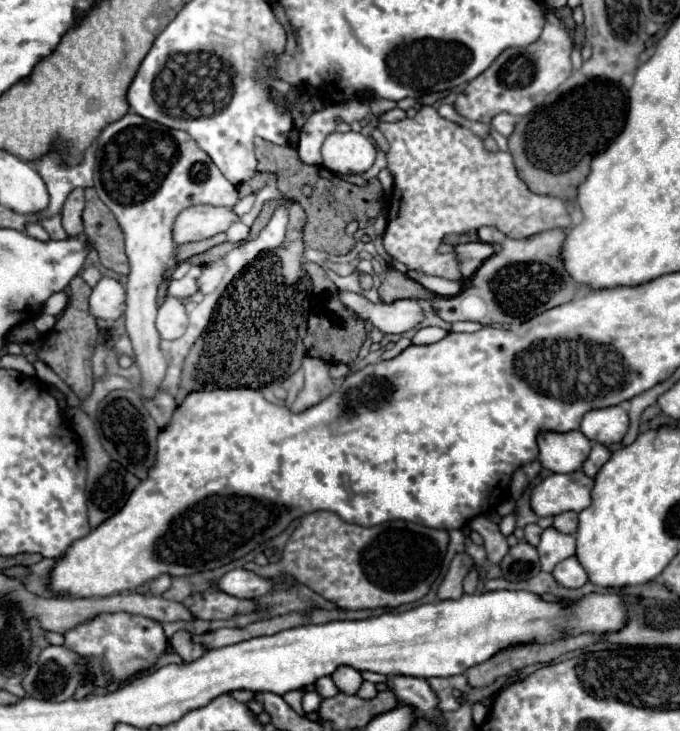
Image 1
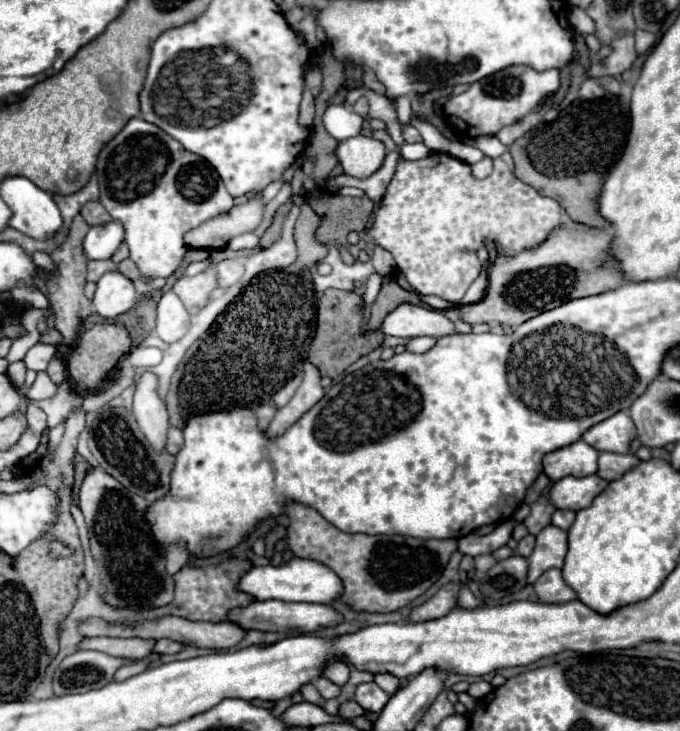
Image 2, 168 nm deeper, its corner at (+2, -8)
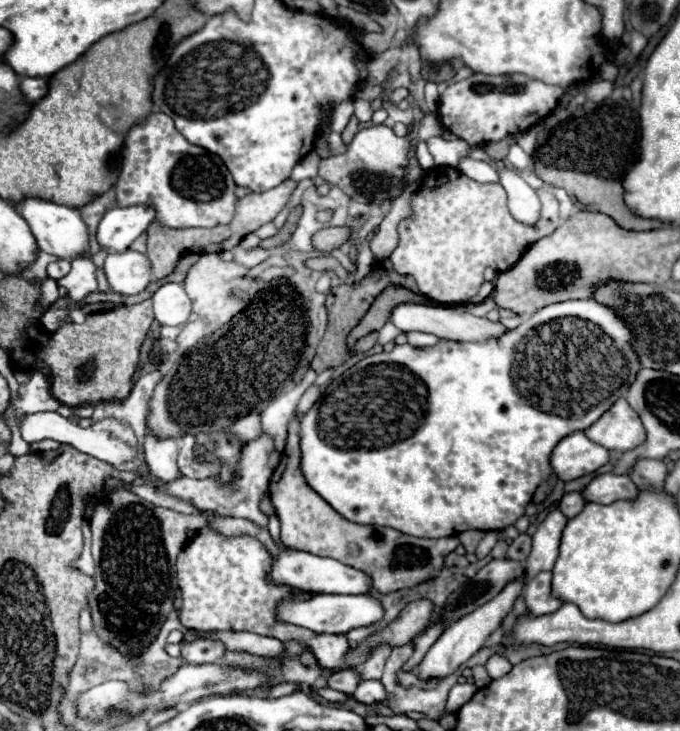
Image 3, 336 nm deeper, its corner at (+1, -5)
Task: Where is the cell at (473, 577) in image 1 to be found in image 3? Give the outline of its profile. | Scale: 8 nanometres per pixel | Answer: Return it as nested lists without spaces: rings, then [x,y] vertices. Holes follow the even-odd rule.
[[[467,530],[465,533],[459,535],[459,539],[461,539],[461,543],[465,545],[467,553],[475,553],[475,547],[477,547],[477,543],[479,543],[479,539],[481,539],[483,535],[485,535],[483,531]]]

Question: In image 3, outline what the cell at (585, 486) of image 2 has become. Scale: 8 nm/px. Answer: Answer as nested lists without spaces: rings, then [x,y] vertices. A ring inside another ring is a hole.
[[[603,473],[593,477],[593,481],[581,491],[587,501],[593,503],[613,503],[619,499],[637,499],[639,489],[631,481],[629,475],[613,475],[613,473]]]

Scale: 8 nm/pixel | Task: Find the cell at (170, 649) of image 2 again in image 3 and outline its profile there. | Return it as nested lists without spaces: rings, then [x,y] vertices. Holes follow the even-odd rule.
[[[195,639],[193,643],[183,643],[181,657],[189,663],[217,663],[225,655],[225,645],[215,639]]]

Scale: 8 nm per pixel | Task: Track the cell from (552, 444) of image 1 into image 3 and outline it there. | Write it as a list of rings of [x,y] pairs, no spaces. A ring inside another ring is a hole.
[[[575,431],[557,443],[551,455],[551,465],[561,481],[573,481],[597,473],[605,463],[609,463],[609,459],[609,451],[589,441],[583,431]]]

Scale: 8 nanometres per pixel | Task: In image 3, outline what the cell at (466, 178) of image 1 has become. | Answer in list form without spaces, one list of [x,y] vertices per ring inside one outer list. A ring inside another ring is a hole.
[[[433,169],[413,197],[413,215],[399,223],[399,245],[389,257],[393,269],[413,275],[419,291],[437,303],[467,303],[479,293],[487,267],[499,273],[511,269],[537,239],[551,235],[559,225],[557,199],[545,189],[537,195],[543,205],[541,219],[529,227],[511,217],[507,193],[499,183],[481,185],[457,169],[437,169],[437,173]]]

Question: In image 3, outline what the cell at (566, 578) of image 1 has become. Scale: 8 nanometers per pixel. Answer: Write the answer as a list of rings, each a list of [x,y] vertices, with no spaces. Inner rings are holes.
[[[541,571],[533,579],[529,579],[527,587],[527,611],[533,617],[553,613],[561,607],[561,601],[551,597],[551,573]]]

